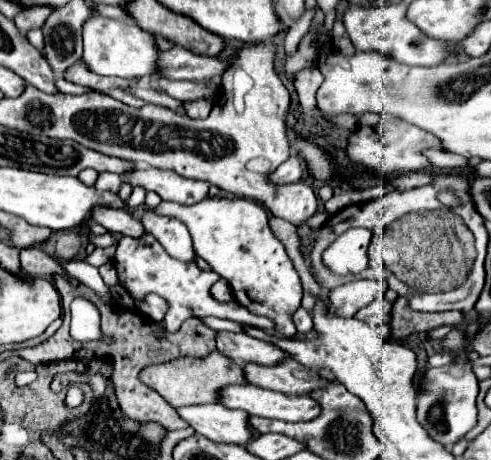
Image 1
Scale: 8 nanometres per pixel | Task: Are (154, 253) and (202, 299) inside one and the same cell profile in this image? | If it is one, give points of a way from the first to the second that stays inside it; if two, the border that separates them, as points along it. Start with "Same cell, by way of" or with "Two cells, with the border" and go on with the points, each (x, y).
Same cell, by way of (192, 293)

